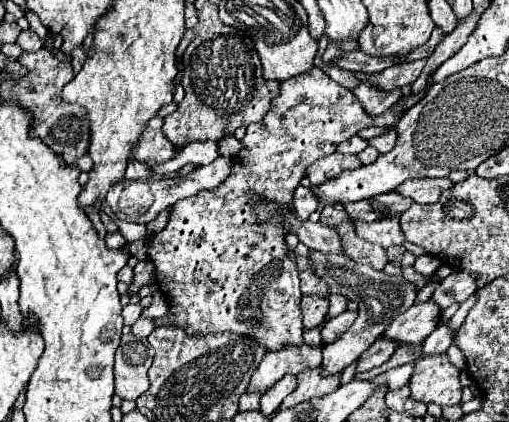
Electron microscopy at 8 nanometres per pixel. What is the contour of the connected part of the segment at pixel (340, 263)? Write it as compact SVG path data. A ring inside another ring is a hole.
M313 251L311 261L315 261L317 265L317 275L329 281L331 291L339 291L341 295L359 303L359 311L357 311L359 317L355 319L351 329L343 333L337 341L323 345L321 373L327 377L327 375L341 373L347 365L351 365L361 355L361 351L367 349L367 345L371 345L391 325L391 321L397 315L401 315L405 309L413 305L417 291L413 285L405 281L405 277L389 277L383 271L371 269L369 265L359 265L345 255L321 255Z

